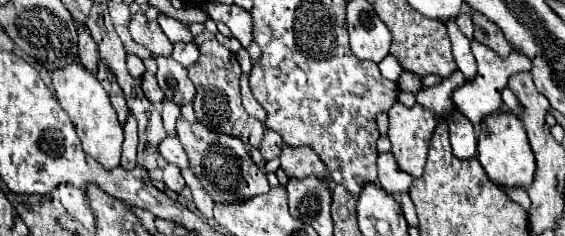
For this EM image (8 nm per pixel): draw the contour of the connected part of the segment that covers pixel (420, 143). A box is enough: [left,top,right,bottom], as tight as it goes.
[388,102,438,178]

